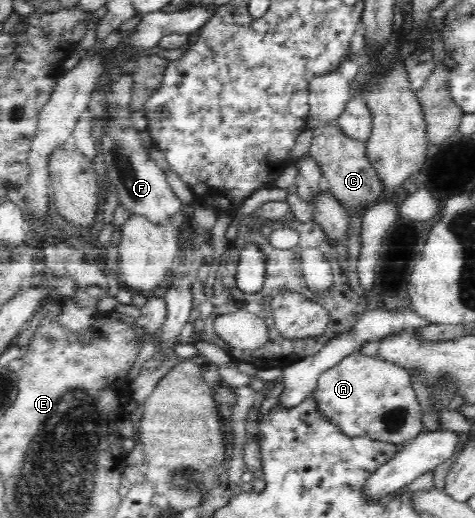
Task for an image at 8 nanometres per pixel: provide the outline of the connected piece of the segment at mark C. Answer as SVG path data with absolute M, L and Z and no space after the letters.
M336 122L315 126L311 142L307 154L315 159L323 177L327 178L329 192L345 209L346 206L357 208L358 205L367 205L368 208L383 197L384 187L377 170L367 158L365 142L345 135Z

